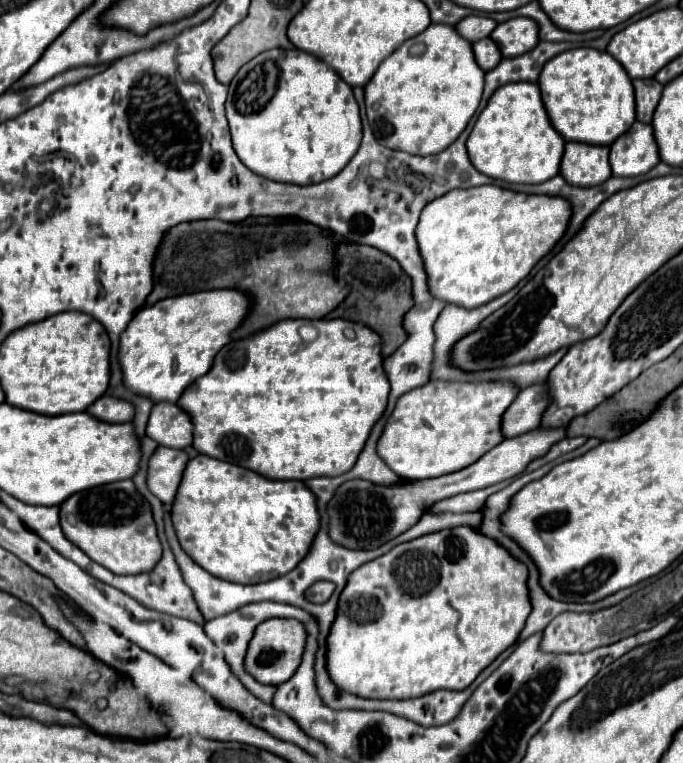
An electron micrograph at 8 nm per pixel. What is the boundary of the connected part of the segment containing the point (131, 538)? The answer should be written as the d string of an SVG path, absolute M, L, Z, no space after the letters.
M129 479L71 495L59 505L59 519L65 537L113 573L143 573L153 569L161 557L151 507Z

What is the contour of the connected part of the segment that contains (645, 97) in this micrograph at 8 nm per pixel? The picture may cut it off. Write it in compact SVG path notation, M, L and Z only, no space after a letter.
M635 79L635 105L637 105L637 121L641 123L651 123L655 107L659 103L663 85L657 83L655 79Z

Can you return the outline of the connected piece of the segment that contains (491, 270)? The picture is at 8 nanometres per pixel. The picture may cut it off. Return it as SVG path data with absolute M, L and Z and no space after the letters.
M495 185L453 189L437 197L425 205L417 223L417 245L425 259L429 291L465 309L507 293L561 239L569 213L569 203L559 197L513 193Z

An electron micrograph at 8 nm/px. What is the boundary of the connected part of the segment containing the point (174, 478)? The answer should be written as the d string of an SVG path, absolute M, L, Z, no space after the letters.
M157 447L155 453L149 457L149 469L147 469L147 487L149 491L161 499L163 503L171 503L179 481L181 473L187 463L187 453L179 449L169 449L169 447Z

